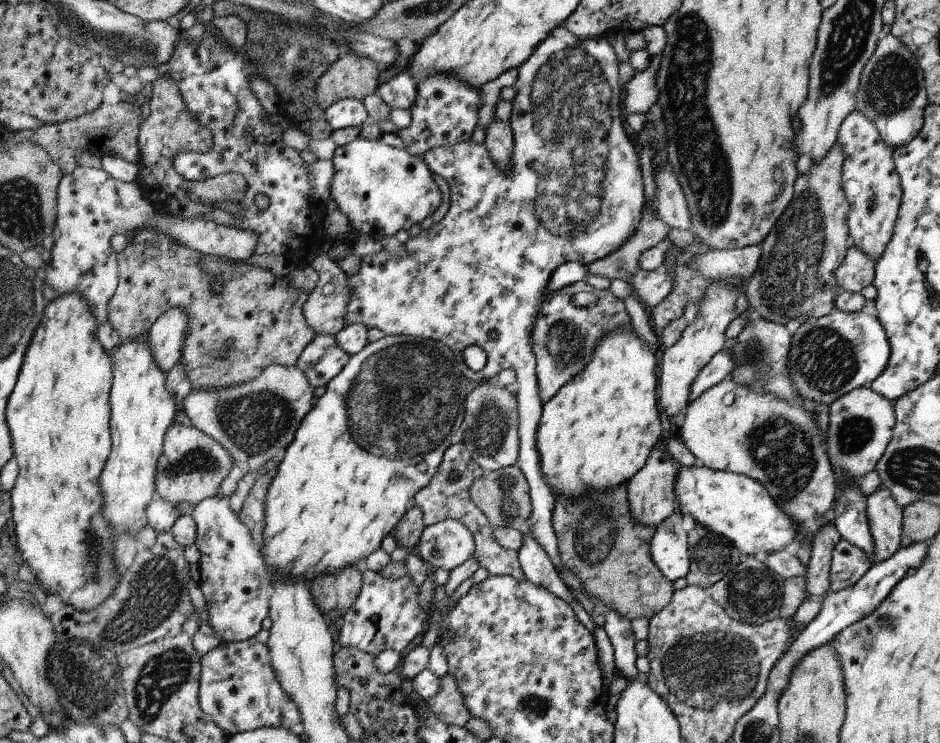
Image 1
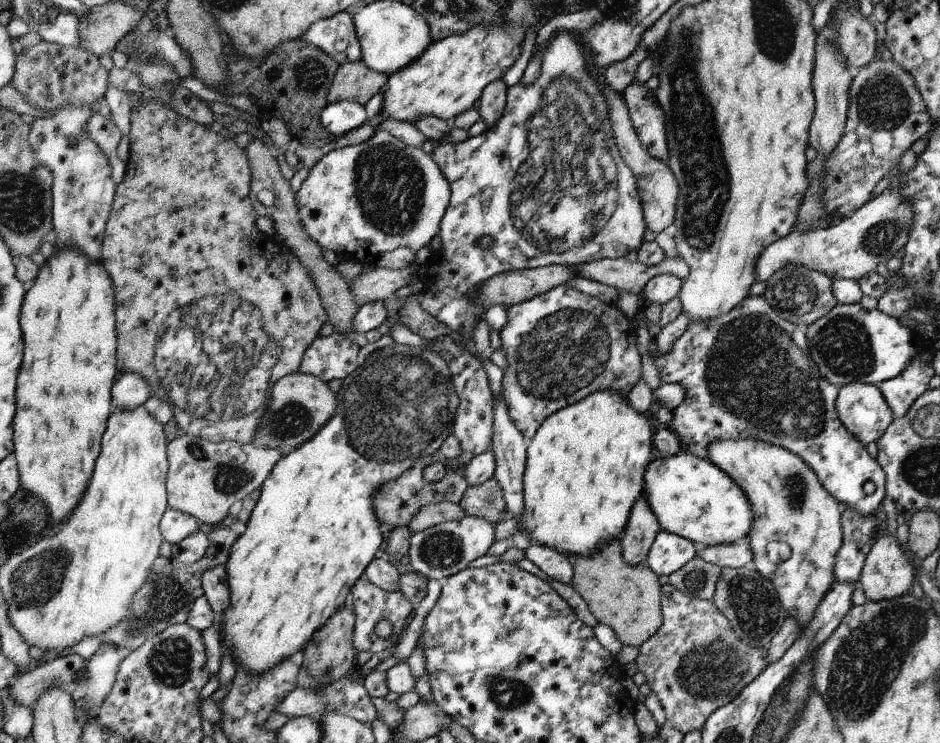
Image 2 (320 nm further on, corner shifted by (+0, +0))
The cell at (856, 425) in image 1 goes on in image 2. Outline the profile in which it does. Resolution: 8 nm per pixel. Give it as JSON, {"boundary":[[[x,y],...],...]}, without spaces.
{"boundary":[[[867,382],[839,387],[835,408],[840,421],[863,444],[877,443],[895,421],[891,406],[887,404],[882,390],[878,385]]]}

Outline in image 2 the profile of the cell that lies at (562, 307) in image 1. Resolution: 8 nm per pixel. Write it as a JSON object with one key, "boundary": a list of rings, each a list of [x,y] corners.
{"boundary":[[[565,285],[508,307],[508,324],[499,334],[508,364],[502,396],[527,443],[556,412],[602,388],[620,390],[627,398],[642,377],[637,334],[622,310]]]}

